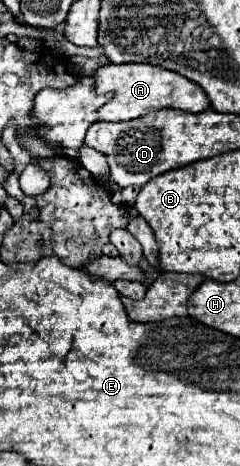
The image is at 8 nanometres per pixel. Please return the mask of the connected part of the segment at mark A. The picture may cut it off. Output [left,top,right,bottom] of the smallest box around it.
[93,63,211,123]

